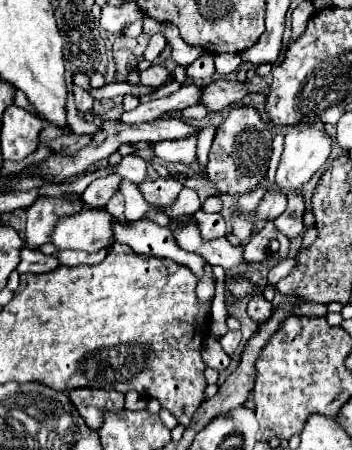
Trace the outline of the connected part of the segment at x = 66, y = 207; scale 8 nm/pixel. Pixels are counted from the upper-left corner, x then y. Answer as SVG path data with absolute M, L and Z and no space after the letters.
M38 196L26 208L26 242L30 248L38 248L46 244L52 232L52 226L68 214L80 212L82 206L78 202L56 202L50 196Z

